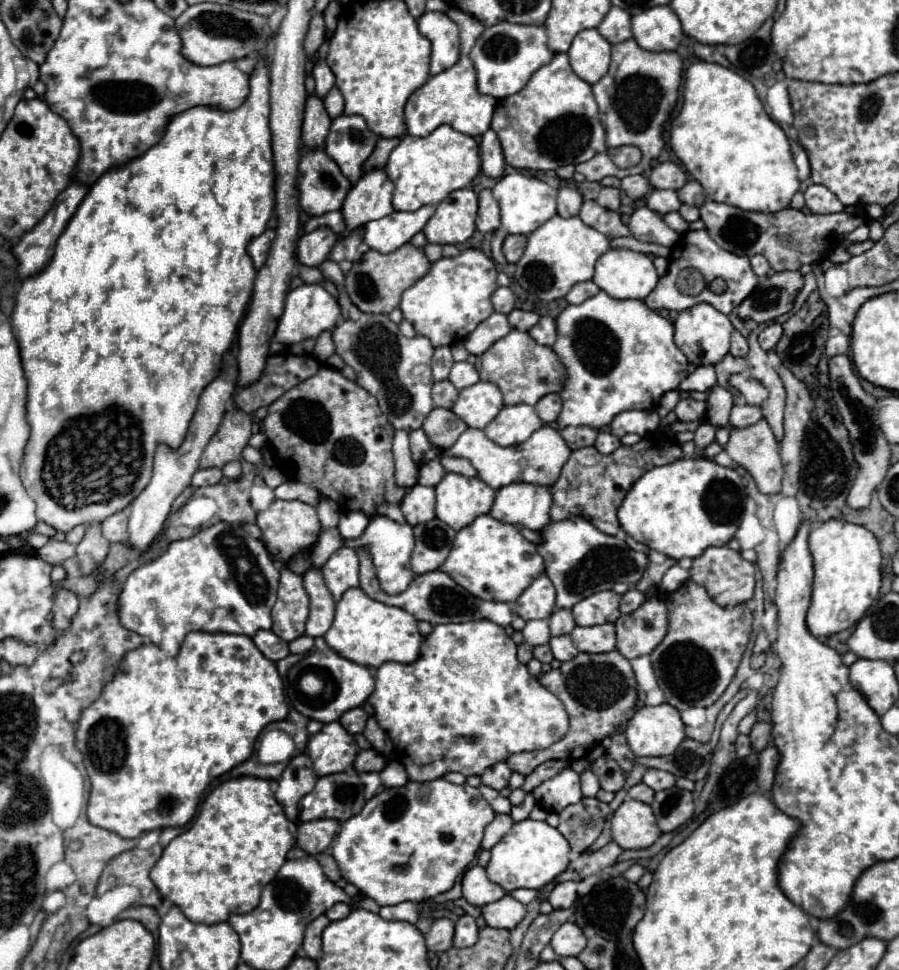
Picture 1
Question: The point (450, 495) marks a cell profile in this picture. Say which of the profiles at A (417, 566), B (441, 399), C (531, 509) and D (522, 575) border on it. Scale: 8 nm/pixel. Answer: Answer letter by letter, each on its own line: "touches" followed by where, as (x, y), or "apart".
A: touches (446, 524)
B: apart
C: touches (493, 501)
D: touches (472, 520)

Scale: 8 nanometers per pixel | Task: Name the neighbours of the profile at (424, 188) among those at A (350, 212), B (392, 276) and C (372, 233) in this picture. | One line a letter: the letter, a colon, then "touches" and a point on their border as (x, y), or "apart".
A: touches (392, 188)
B: apart
C: touches (414, 210)

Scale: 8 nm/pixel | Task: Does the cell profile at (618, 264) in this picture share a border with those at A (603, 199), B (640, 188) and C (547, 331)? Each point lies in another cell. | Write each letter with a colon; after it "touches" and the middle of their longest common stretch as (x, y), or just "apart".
A: apart
B: apart
C: apart

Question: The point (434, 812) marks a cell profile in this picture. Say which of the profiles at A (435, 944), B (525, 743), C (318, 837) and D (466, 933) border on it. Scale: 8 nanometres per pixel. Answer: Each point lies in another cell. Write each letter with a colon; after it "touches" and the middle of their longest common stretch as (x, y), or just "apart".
A: apart
B: touches (425, 781)
C: touches (335, 836)
D: apart

